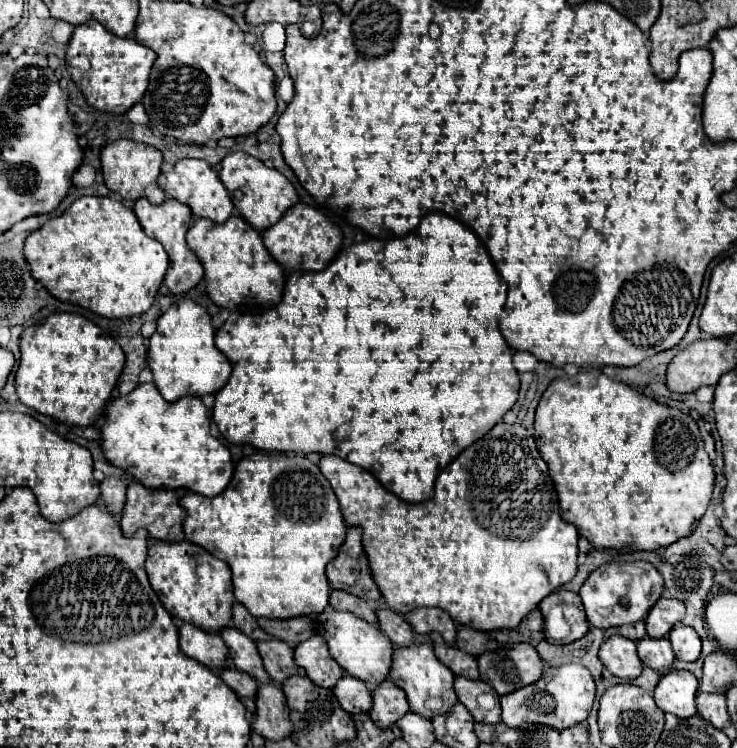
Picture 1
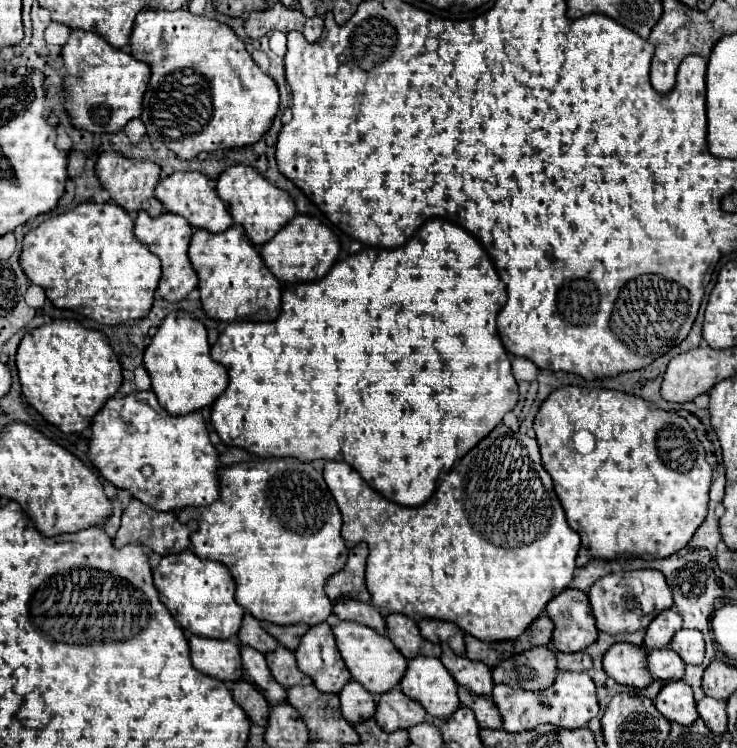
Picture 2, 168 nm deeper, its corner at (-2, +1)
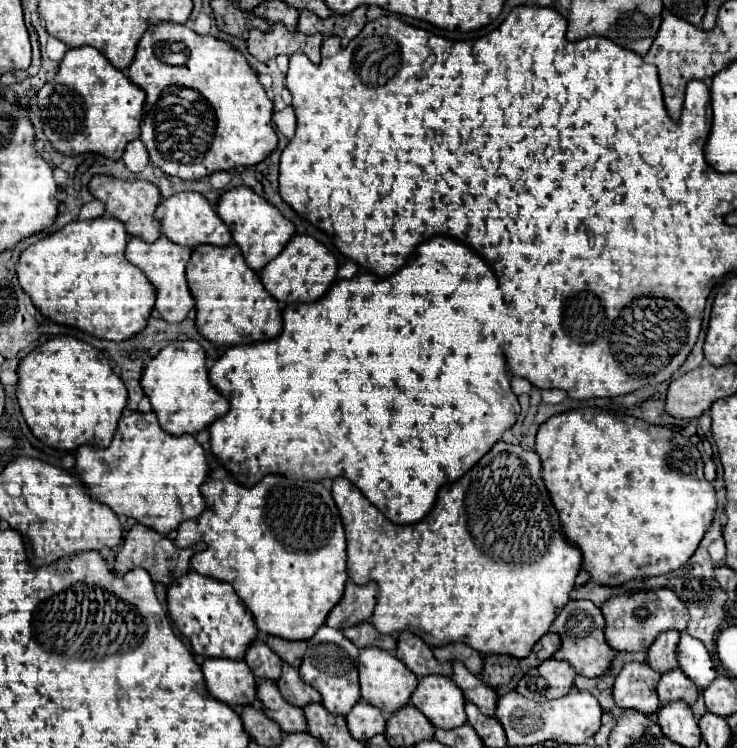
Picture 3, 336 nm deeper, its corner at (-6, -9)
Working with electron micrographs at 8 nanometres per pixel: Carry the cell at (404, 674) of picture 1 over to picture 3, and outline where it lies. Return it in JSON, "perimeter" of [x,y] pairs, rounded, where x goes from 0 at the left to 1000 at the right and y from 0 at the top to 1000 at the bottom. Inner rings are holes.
{"perimeter":[[[604,904],[571,906],[558,930],[558,941],[566,944],[590,973],[615,976],[634,965],[628,925]]]}

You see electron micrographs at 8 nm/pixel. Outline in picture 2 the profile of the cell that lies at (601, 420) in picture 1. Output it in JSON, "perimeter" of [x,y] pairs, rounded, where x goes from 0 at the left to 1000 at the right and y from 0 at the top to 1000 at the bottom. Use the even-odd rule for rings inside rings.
{"perimeter":[[[764,516],[764,519],[748,524],[742,535],[737,535],[737,540],[734,540],[734,545],[726,556],[726,580],[729,580],[729,591],[731,591],[731,599],[734,599],[737,623],[750,639],[750,652],[753,652],[758,668],[761,668],[769,698],[788,717],[791,733],[796,733],[805,746],[832,749],[832,746],[843,743],[845,738],[864,741],[864,743],[883,741],[889,746],[902,746],[908,741],[916,741],[924,730],[929,730],[938,722],[938,717],[943,714],[943,709],[954,701],[954,695],[959,690],[959,674],[962,674],[965,623],[957,615],[957,602],[954,602],[943,575],[932,567],[932,561],[927,556],[921,556],[916,551],[902,551],[902,548],[891,545],[889,540],[883,540],[883,537],[867,532],[867,529],[848,527],[848,524],[840,524],[840,521]]]}

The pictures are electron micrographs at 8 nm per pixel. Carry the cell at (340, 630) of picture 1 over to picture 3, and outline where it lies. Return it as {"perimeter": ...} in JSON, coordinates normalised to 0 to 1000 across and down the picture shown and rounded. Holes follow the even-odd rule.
{"perimeter":[[[493,866],[487,874],[487,912],[490,912],[490,930],[503,944],[514,947],[522,957],[533,955],[544,944],[555,941],[560,922],[566,920],[566,904],[531,872],[517,866]]]}

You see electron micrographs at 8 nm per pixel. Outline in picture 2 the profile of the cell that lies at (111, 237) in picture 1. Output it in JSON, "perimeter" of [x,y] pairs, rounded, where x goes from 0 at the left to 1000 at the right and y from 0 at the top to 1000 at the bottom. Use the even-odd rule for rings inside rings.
{"perimeter":[[[110,270],[94,283],[61,294],[31,318],[28,358],[39,369],[42,380],[56,382],[77,412],[104,414],[110,422],[153,436],[172,428],[197,425],[208,409],[208,396],[218,372],[218,348],[186,321],[180,299],[183,291],[156,270]]]}

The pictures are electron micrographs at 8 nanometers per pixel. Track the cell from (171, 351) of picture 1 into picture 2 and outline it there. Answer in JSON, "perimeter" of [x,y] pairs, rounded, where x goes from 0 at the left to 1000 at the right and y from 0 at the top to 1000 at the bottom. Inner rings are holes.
{"perimeter":[[[232,417],[218,430],[213,447],[197,468],[197,495],[208,508],[208,524],[213,527],[218,543],[235,556],[256,553],[289,540],[311,513],[308,492],[289,484],[284,473],[278,436],[256,417]]]}

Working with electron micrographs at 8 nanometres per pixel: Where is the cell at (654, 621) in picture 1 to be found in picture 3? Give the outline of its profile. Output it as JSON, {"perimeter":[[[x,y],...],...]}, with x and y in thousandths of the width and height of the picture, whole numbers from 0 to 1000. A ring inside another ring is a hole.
{"perimeter":[[[908,842],[897,848],[878,872],[878,888],[894,901],[916,896],[919,893],[919,861],[921,861],[921,845]]]}

